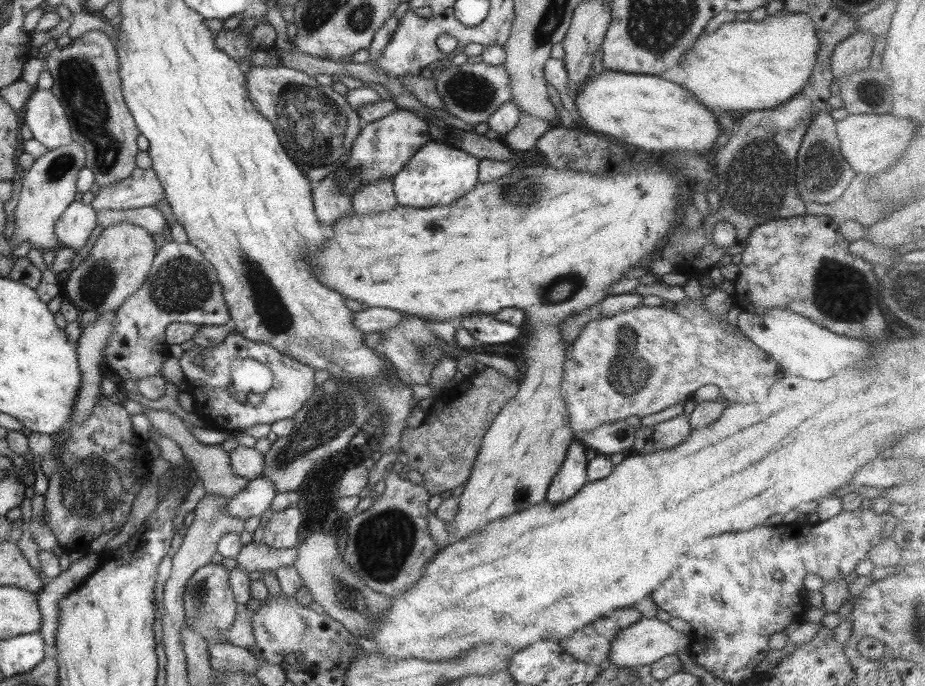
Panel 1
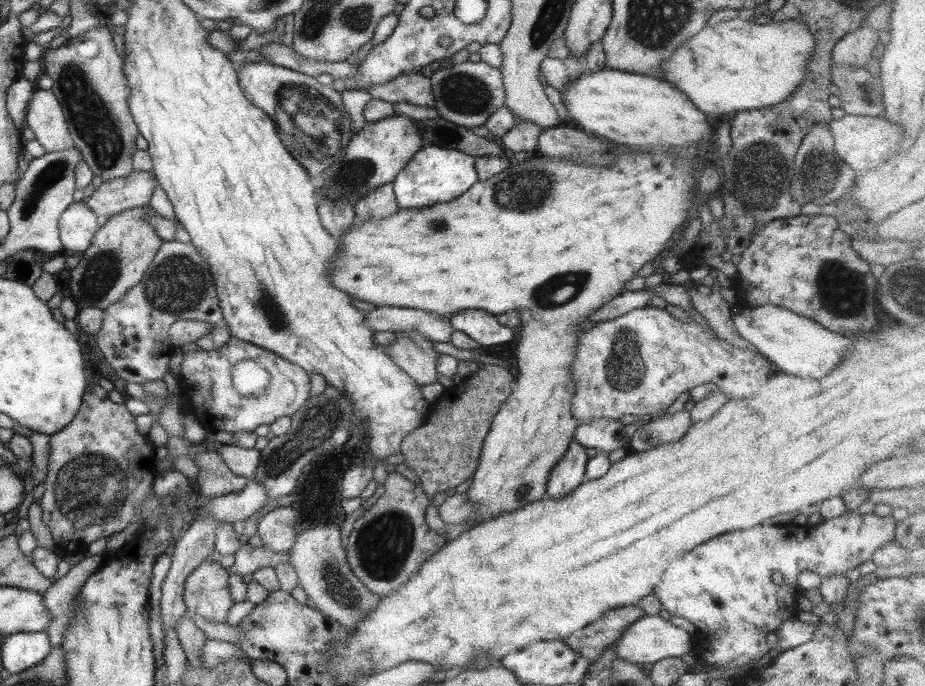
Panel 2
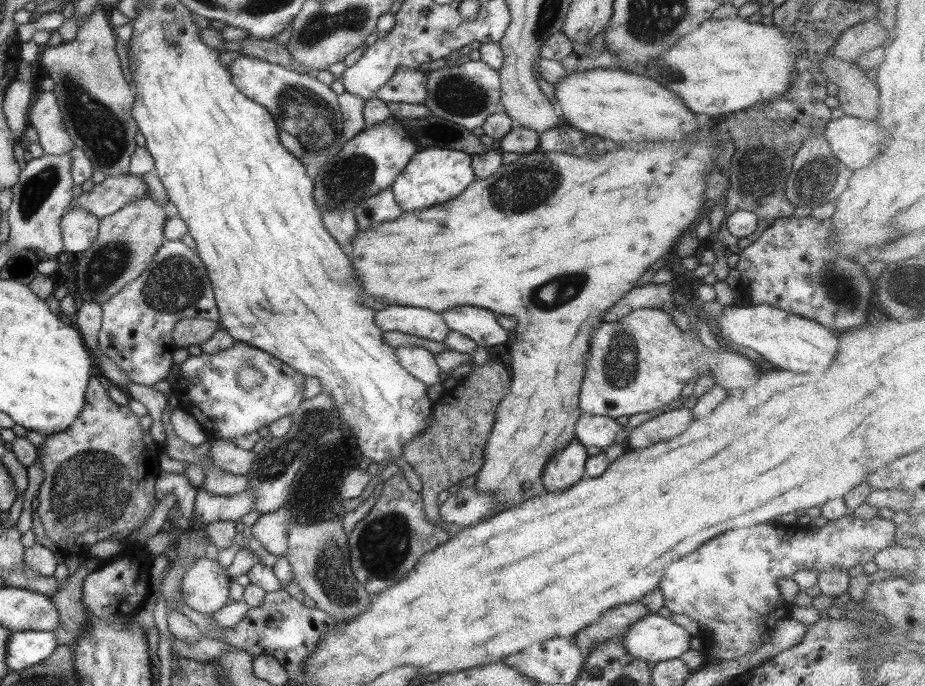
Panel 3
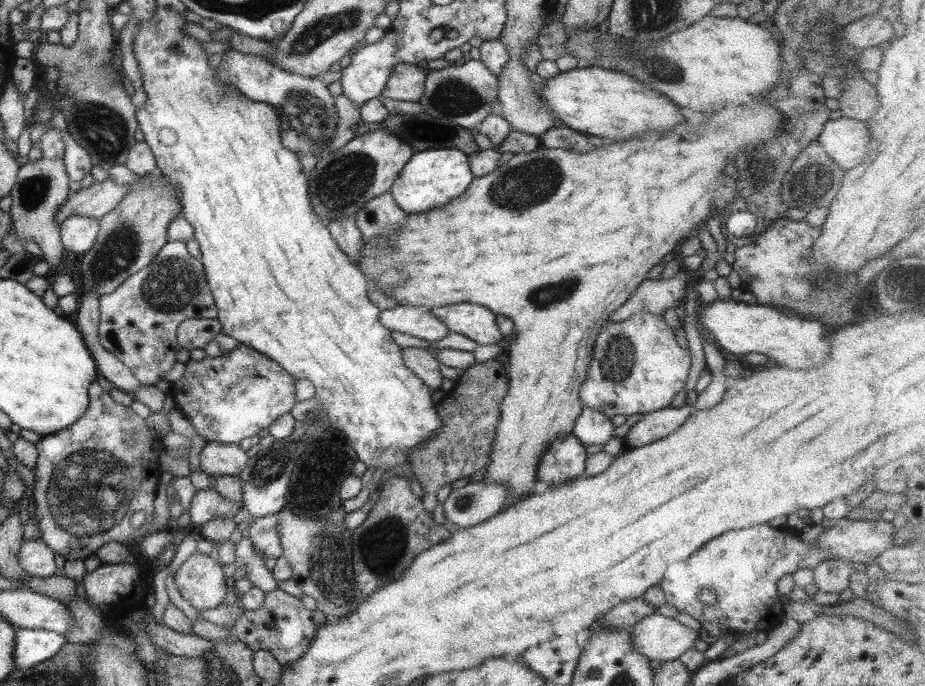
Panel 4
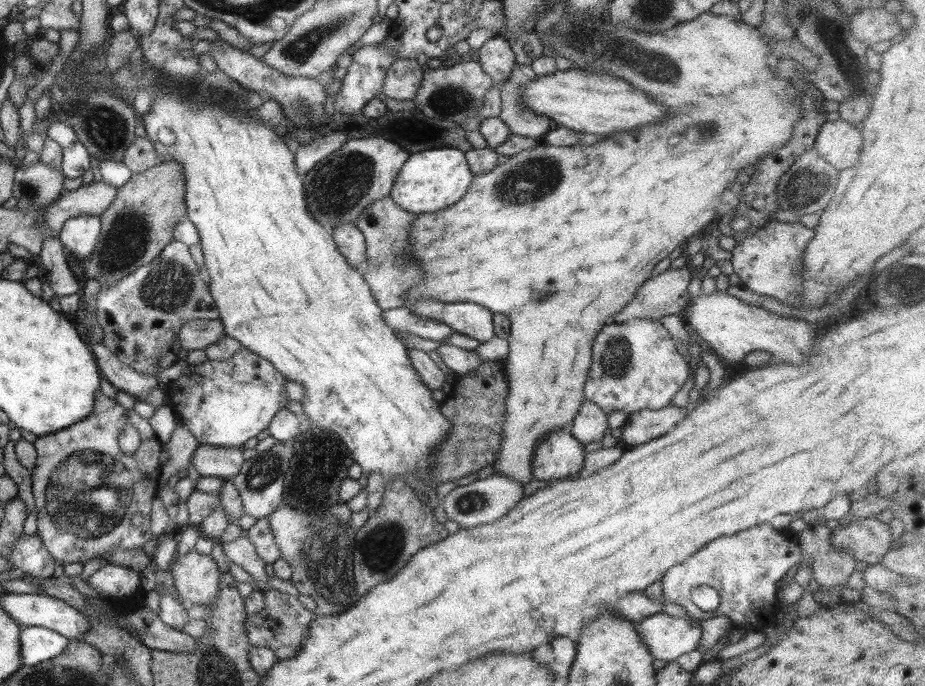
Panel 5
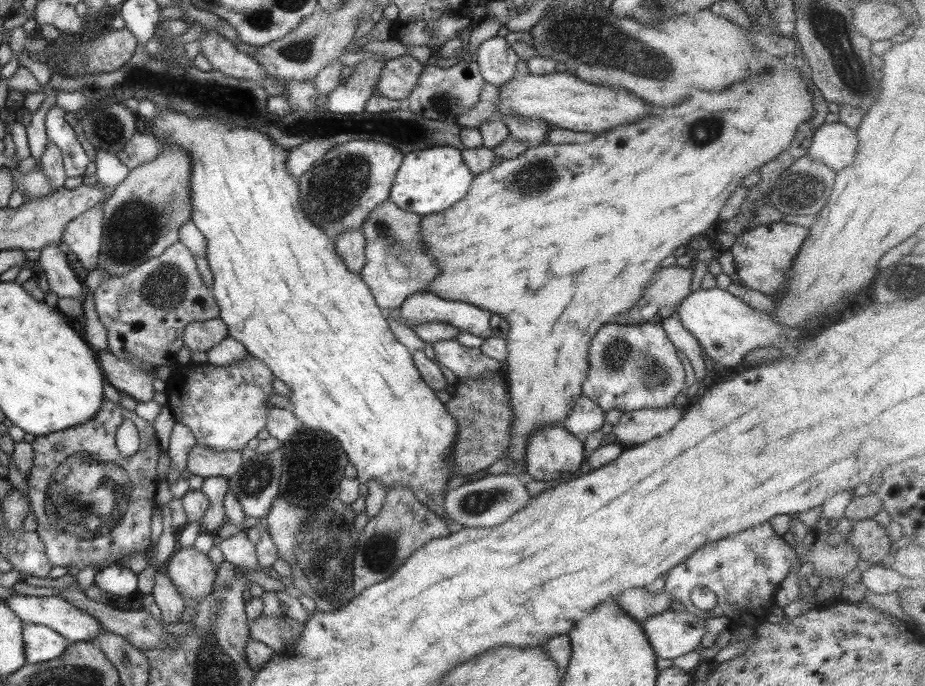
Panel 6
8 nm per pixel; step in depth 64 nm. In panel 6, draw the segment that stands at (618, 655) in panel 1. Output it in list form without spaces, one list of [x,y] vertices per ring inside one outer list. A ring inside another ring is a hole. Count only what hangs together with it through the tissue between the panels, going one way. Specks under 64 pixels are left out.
[[[667,610],[641,622],[656,658],[677,658],[691,650],[697,651],[705,629],[705,620],[690,612]]]

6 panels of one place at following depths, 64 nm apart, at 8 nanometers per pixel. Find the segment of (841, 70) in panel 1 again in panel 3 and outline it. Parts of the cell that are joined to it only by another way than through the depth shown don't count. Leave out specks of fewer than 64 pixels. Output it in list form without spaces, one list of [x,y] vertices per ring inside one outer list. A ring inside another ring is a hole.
[[[870,20],[845,29],[831,52],[843,60],[856,63],[861,54],[880,46],[886,38],[885,28],[875,20]]]

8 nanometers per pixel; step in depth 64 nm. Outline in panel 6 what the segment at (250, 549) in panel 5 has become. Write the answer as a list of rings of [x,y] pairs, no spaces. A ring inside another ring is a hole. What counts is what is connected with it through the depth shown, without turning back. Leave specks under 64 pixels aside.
[[[243,530],[223,540],[217,539],[216,545],[225,561],[233,563],[236,567],[247,571],[262,570],[255,558],[253,543],[249,541]]]

